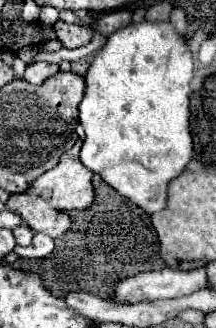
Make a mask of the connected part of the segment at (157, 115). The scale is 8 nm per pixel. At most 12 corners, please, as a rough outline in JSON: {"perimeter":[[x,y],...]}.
{"perimeter":[[115,31],[85,75],[81,163],[147,215],[193,157],[191,51]]}

